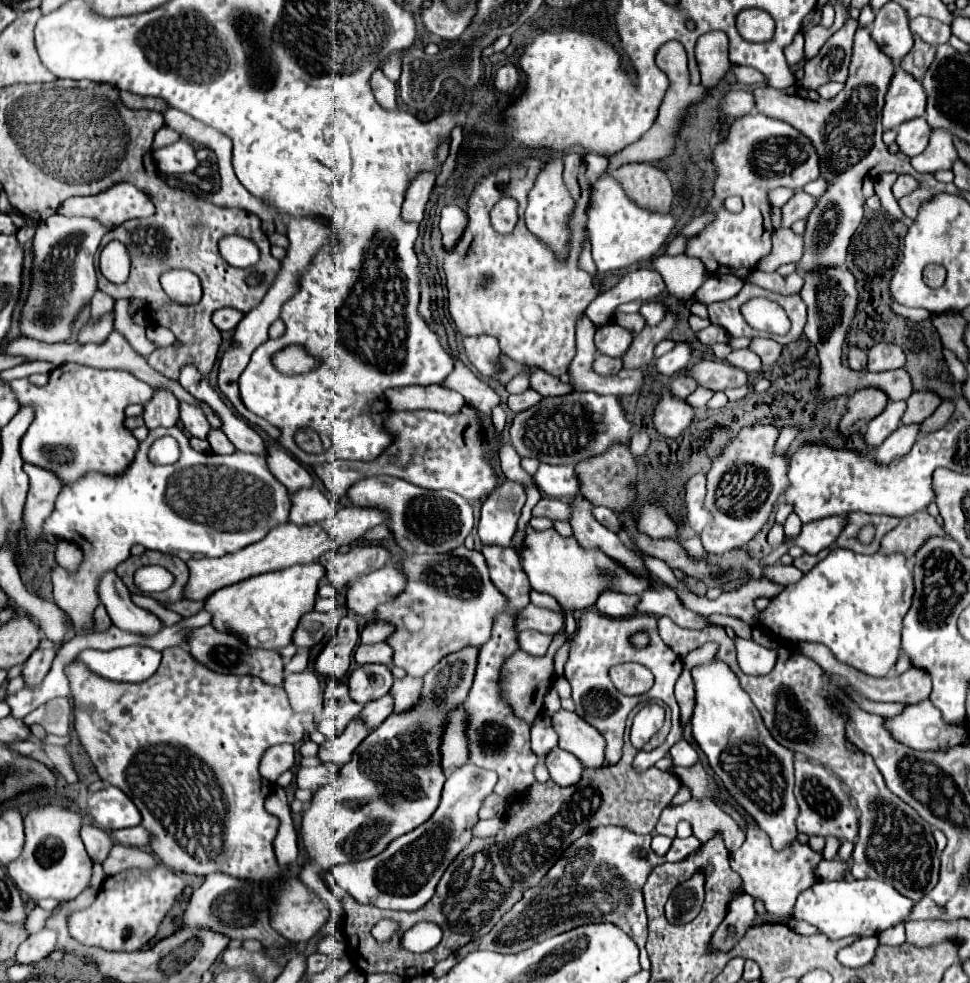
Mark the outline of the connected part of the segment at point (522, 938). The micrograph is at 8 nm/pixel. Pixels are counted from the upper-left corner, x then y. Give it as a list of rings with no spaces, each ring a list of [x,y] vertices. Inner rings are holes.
[[[598,827],[588,831],[572,843],[546,877],[536,887],[528,889],[522,901],[518,901],[494,929],[480,939],[478,947],[498,953],[520,953],[534,943],[590,923],[614,923],[626,931],[638,947],[644,947],[648,933],[642,887],[650,871],[666,861],[682,861],[702,845],[694,835],[688,839],[674,839],[670,851],[664,857],[658,857],[650,849],[650,841],[652,835],[634,835],[624,827]],[[600,893],[606,895],[606,901],[594,901],[594,897],[590,897]]]

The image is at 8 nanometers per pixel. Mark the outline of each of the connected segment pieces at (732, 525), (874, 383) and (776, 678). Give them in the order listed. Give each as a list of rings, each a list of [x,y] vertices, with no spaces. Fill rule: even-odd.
[[[772,425],[744,427],[738,437],[734,437],[712,461],[706,507],[714,515],[714,523],[702,531],[702,543],[708,553],[722,555],[744,547],[762,529],[774,503],[788,487],[788,461],[784,455],[774,455],[774,443],[778,436]]]
[[[904,369],[876,373],[876,375],[870,377],[868,387],[876,387],[876,389],[884,391],[890,401],[906,401],[912,395],[910,377]]]
[[[660,617],[658,631],[664,643],[670,645],[680,657],[688,655],[702,643],[718,643],[716,659],[724,661],[736,673],[742,689],[758,707],[764,725],[768,727],[772,737],[786,749],[800,751],[808,759],[818,761],[822,767],[836,773],[838,779],[848,787],[850,797],[860,809],[860,835],[854,845],[850,863],[850,873],[854,875],[854,879],[870,877],[886,881],[912,901],[920,901],[926,893],[934,889],[934,885],[938,883],[940,859],[936,855],[936,841],[932,837],[930,825],[886,787],[884,777],[880,775],[872,757],[864,755],[856,747],[850,747],[850,743],[846,741],[846,713],[842,707],[834,707],[826,697],[834,693],[846,703],[846,707],[854,705],[838,691],[836,679],[828,679],[826,675],[822,675],[822,669],[812,659],[798,653],[794,647],[780,649],[782,653],[778,657],[778,663],[768,675],[746,675],[742,673],[738,663],[734,663],[734,641],[728,637],[722,626],[708,627],[706,631],[690,631],[678,627],[666,617]],[[882,849],[884,855],[880,855]]]

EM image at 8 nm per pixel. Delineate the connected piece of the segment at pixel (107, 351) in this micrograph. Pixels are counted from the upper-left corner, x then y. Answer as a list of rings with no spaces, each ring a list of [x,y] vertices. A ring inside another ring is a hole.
[[[112,331],[112,333],[106,337],[106,343],[86,343],[86,345],[82,345],[82,343],[78,343],[78,341],[48,345],[48,343],[40,343],[40,341],[36,341],[36,339],[30,339],[30,337],[16,337],[16,339],[12,339],[12,341],[6,345],[6,351],[4,351],[4,353],[8,353],[8,355],[20,355],[20,357],[24,357],[24,359],[28,359],[28,361],[42,359],[42,361],[50,361],[50,363],[54,363],[54,365],[64,365],[64,363],[68,363],[68,361],[74,361],[74,363],[80,363],[80,365],[96,367],[96,369],[124,369],[124,371],[130,371],[130,373],[134,373],[138,379],[142,379],[144,383],[148,383],[154,391],[166,387],[166,389],[172,391],[172,393],[176,395],[176,399],[180,399],[182,403],[198,405],[198,407],[204,411],[208,423],[210,423],[214,429],[222,429],[222,421],[218,421],[218,417],[214,415],[214,411],[210,411],[210,407],[206,407],[206,403],[198,403],[198,399],[192,399],[192,397],[188,395],[188,391],[182,389],[182,385],[180,385],[178,381],[166,379],[164,375],[160,375],[158,371],[154,371],[154,369],[146,363],[146,359],[142,359],[142,355],[138,355],[138,353],[130,347],[130,343],[126,341],[126,337],[124,337],[122,333],[118,333],[118,331]]]

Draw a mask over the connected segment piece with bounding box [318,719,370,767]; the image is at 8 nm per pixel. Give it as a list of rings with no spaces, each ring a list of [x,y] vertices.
[[[354,719],[348,723],[348,727],[344,729],[344,733],[340,733],[336,739],[328,739],[324,745],[320,745],[318,751],[318,759],[322,763],[334,763],[338,767],[342,767],[346,761],[350,761],[354,749],[362,743],[362,739],[366,739],[366,735],[370,733],[370,729]]]

